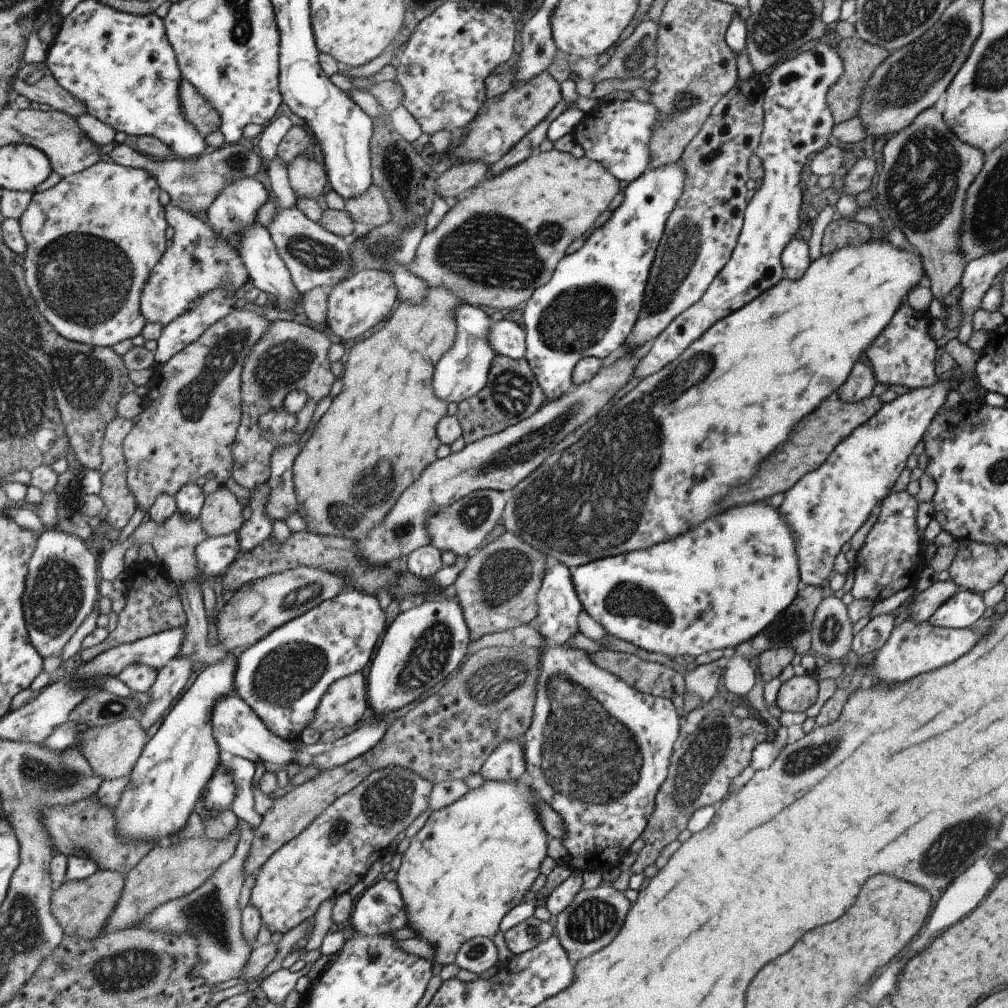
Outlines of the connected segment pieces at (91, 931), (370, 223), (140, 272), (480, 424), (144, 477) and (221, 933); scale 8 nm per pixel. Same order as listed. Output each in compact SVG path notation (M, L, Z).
M98 869L85 879L64 881L57 890L52 891L51 910L53 918L61 926L63 935L79 936L79 938L94 938L103 935L103 926L111 910L115 908L121 890L124 876L116 871Z
M369 186L365 192L344 200L344 203L342 210L345 210L353 223L359 227L379 227L390 222L389 202L377 186Z
M101 161L89 166L82 172L60 178L59 182L52 188L32 193L29 205L17 220L25 242L25 251L22 255L24 258L24 280L33 301L36 303L36 310L40 312L40 315L47 320L48 325L59 336L65 338L65 340L91 345L92 347L111 347L125 339L132 339L140 335L147 323L139 312L139 294L141 294L141 288L143 288L151 268L157 264L157 260L167 249L164 231L168 225L165 221L163 207L159 203L159 193L160 189L157 187L155 178L149 176L145 170Z
M497 355L491 360L485 386L477 395L463 400L457 406L455 418L461 426L463 442L467 445L485 436L501 432L501 430L515 425L522 419L532 416L546 402L545 396L537 385L524 357L519 358L519 360L512 360Z
M234 309L229 316L213 322L193 342L183 346L162 364L154 364L146 387L147 394L141 399L141 412L137 424L123 438L122 454L125 460L125 484L130 488L135 506L149 512L153 500L159 494L174 496L183 484L193 484L197 478L213 473L220 485L231 477L231 444L235 440L241 416L241 370L245 356L259 336L267 330L270 312Z
M240 821L239 824L241 830L233 854L225 862L221 862L219 868L213 870L213 874L201 886L197 886L185 896L159 904L155 910L145 914L145 918L141 918L139 925L133 926L133 929L139 927L151 932L163 930L169 934L193 936L197 942L197 964L191 974L203 978L203 982L209 986L239 978L249 960L247 956L254 949L249 948L241 936L241 910L237 902L245 878L243 866L254 832L247 824Z

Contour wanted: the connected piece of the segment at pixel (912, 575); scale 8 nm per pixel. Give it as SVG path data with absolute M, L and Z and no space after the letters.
M889 492L877 507L877 518L865 542L857 551L853 584L849 593L855 600L876 603L916 584L924 563L917 534L916 510L919 502L907 492Z

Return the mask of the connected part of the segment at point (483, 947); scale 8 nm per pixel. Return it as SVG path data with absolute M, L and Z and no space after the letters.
M469 938L457 950L453 964L480 977L488 975L499 965L495 944L489 938Z

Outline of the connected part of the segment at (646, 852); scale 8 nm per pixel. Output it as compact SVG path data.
M706 716L699 724L694 733L685 736L681 746L672 751L667 766L665 780L659 786L655 796L654 808L645 829L639 838L643 840L643 848L639 850L635 862L630 867L631 873L642 873L649 865L655 863L661 850L671 841L677 839L677 835L686 828L685 822L699 808L719 804L729 794L729 787L733 786L738 775L749 765L750 753L753 746L764 742L767 738L765 725L757 718L736 718L736 717L708 717Z

